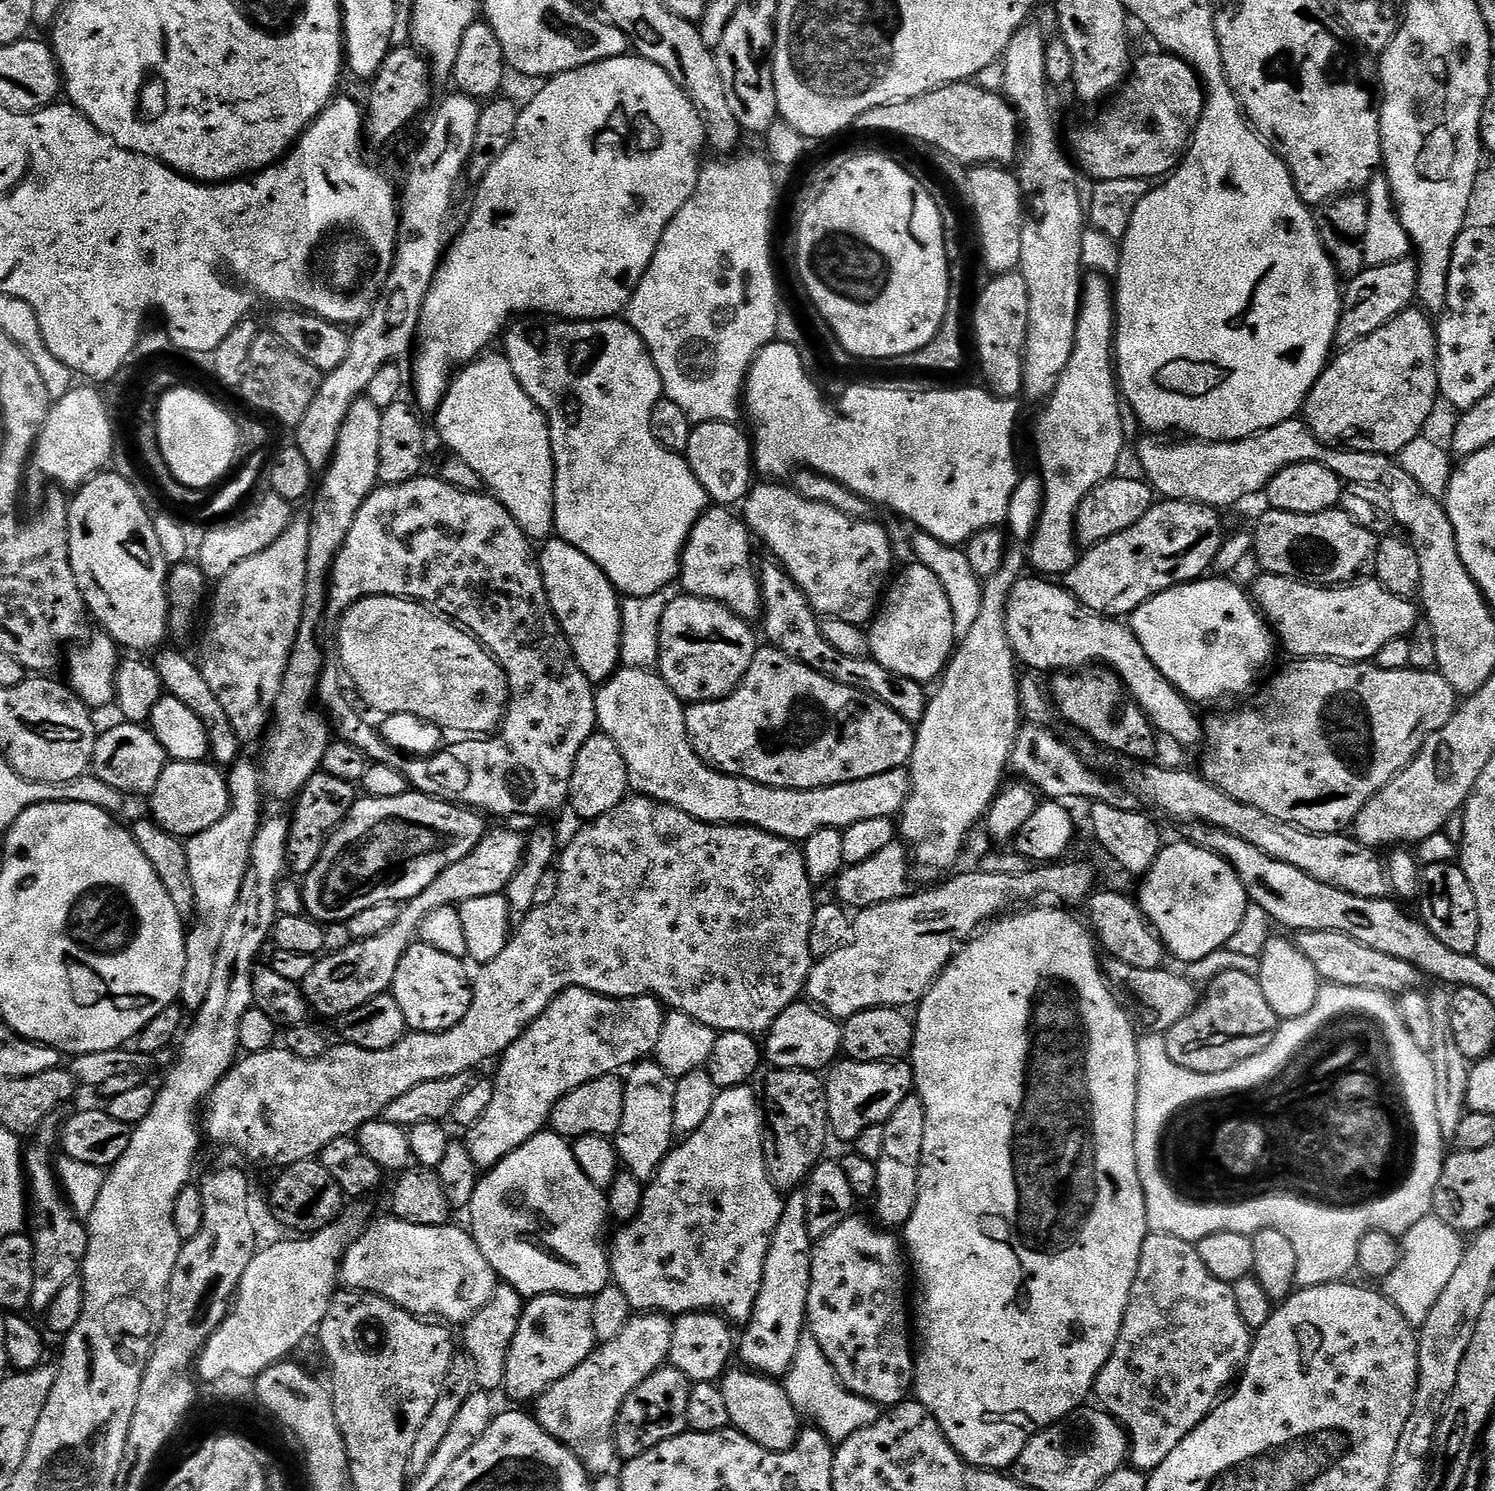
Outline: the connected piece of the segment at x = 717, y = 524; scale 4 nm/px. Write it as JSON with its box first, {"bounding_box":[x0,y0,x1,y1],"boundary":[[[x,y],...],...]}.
{"bounding_box":[678,506,764,622],"boundary":[[[712,506],[704,512],[694,526],[690,538],[684,547],[684,553],[680,556],[680,574],[678,584],[683,591],[690,596],[706,598],[719,604],[725,604],[734,614],[738,614],[743,620],[756,622],[761,619],[764,611],[764,599],[760,593],[760,577],[757,569],[752,569],[752,544],[754,537],[748,531],[748,525],[744,523],[739,515],[736,516],[731,507]]]}

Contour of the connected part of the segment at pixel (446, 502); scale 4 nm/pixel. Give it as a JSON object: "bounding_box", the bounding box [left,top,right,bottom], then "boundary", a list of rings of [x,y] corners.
{"bounding_box":[318,474,597,818],"boundary":[[[424,474],[419,477],[420,493],[417,494],[416,500],[408,500],[405,504],[375,504],[375,502],[369,502],[360,507],[354,526],[350,526],[350,534],[346,538],[344,549],[336,555],[336,561],[332,564],[330,596],[335,607],[337,604],[337,609],[340,610],[349,608],[353,600],[360,600],[363,596],[403,596],[405,600],[415,600],[431,606],[439,615],[459,624],[465,632],[471,632],[495,656],[508,679],[510,699],[508,710],[504,713],[504,721],[506,722],[504,736],[500,736],[500,740],[492,740],[492,744],[468,744],[466,748],[454,748],[452,752],[445,752],[444,756],[437,757],[436,760],[405,762],[401,757],[396,756],[395,752],[391,752],[391,749],[384,747],[381,739],[377,739],[377,736],[369,730],[368,724],[360,724],[356,711],[347,704],[347,700],[344,700],[342,690],[339,689],[339,683],[332,676],[324,676],[320,681],[318,689],[319,703],[322,705],[327,719],[339,739],[350,742],[350,746],[358,746],[358,750],[362,750],[362,754],[366,754],[371,763],[390,766],[394,770],[398,770],[398,774],[407,778],[409,785],[415,791],[424,792],[435,800],[444,800],[448,804],[458,804],[481,814],[487,814],[489,817],[492,815],[498,816],[498,818],[508,818],[508,808],[512,808],[512,818],[520,818],[520,808],[528,808],[528,804],[544,804],[544,808],[540,808],[539,817],[547,817],[549,813],[554,814],[560,807],[563,809],[567,805],[570,778],[574,774],[574,762],[578,758],[578,750],[582,750],[584,743],[592,737],[593,732],[597,731],[594,685],[586,678],[586,674],[582,674],[582,670],[570,650],[570,642],[550,606],[544,579],[540,573],[537,549],[534,547],[533,541],[524,534],[514,517],[508,513],[506,506],[501,504],[492,494],[463,492],[447,484],[440,479],[439,475],[428,475]]]}

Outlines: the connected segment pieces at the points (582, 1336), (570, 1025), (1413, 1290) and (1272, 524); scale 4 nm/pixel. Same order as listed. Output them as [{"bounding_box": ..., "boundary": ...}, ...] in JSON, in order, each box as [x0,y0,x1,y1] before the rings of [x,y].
[{"bounding_box":[503,1292,598,1401],"boundary":[[[548,1292],[545,1296],[531,1297],[525,1303],[522,1322],[518,1322],[518,1334],[514,1334],[514,1342],[510,1346],[510,1354],[506,1358],[506,1378],[503,1391],[508,1392],[512,1400],[536,1401],[554,1382],[566,1378],[598,1347],[594,1334],[594,1306],[587,1296],[562,1296],[559,1292]]]},{"bounding_box":[466,988,665,1170],"boundary":[[[565,988],[560,995],[554,998],[554,1002],[550,1002],[547,1010],[532,1025],[524,1029],[522,1035],[504,1051],[503,1056],[499,1057],[498,1065],[500,1064],[500,1069],[497,1070],[496,1076],[494,1075],[494,1083],[496,1085],[494,1098],[490,1101],[486,1114],[482,1114],[482,1118],[478,1118],[478,1122],[472,1128],[467,1129],[466,1132],[466,1136],[468,1136],[466,1137],[466,1143],[470,1150],[470,1158],[474,1158],[476,1167],[481,1170],[493,1168],[498,1162],[502,1162],[502,1158],[506,1158],[514,1150],[518,1150],[518,1146],[522,1146],[530,1138],[534,1138],[538,1133],[545,1131],[546,1125],[552,1119],[554,1106],[562,1097],[570,1094],[570,1090],[578,1090],[578,1086],[603,1076],[623,1073],[625,1070],[631,1069],[637,1062],[651,1057],[656,1050],[658,1034],[662,1034],[665,1015],[665,1005],[654,996],[631,996],[625,1000],[615,1000],[612,996],[599,996],[597,992],[591,992],[585,988]]]},{"bounding_box":[1382,1214,1465,1326],"boundary":[[[1434,1214],[1422,1218],[1422,1222],[1414,1222],[1414,1226],[1410,1226],[1410,1230],[1404,1233],[1400,1240],[1400,1261],[1389,1276],[1383,1277],[1382,1291],[1408,1324],[1418,1326],[1426,1322],[1434,1302],[1438,1302],[1442,1290],[1450,1283],[1450,1277],[1462,1263],[1465,1247],[1461,1233],[1446,1226],[1446,1222]]]},{"bounding_box":[1254,510,1377,586],"boundary":[[[1264,510],[1254,527],[1254,557],[1265,573],[1321,586],[1353,583],[1361,575],[1359,572],[1375,561],[1377,543],[1374,533],[1339,510],[1309,516]]]}]

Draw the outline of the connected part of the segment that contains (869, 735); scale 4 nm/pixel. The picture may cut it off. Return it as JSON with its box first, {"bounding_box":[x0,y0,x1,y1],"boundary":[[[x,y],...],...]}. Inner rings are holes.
{"bounding_box":[684,646,916,790],"boundary":[[[771,646],[757,647],[754,662],[750,662],[750,670],[746,670],[744,680],[729,695],[720,700],[711,700],[705,704],[688,704],[684,717],[686,730],[692,743],[692,749],[703,758],[705,764],[724,773],[725,776],[740,776],[744,780],[752,780],[756,784],[765,784],[771,788],[793,788],[794,790],[815,790],[816,788],[829,788],[835,784],[858,782],[862,778],[874,778],[874,774],[886,774],[895,768],[904,768],[911,761],[916,733],[913,725],[907,724],[890,706],[878,702],[866,692],[858,688],[842,686],[834,682],[829,676],[821,672],[810,670],[810,666],[802,666],[794,658],[782,654],[777,648]]]}

